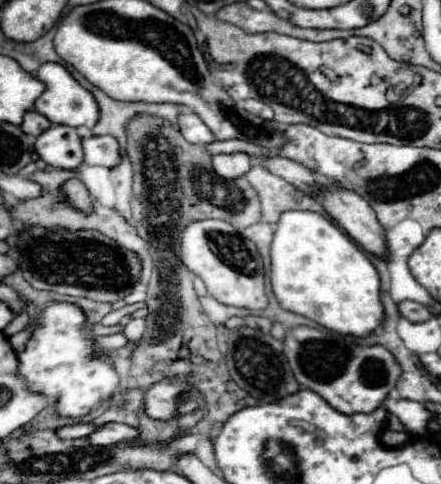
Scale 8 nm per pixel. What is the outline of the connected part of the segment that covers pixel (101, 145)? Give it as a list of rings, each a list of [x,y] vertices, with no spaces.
[[[89,137],[83,139],[85,165],[117,167],[121,163],[121,151],[115,137]]]

